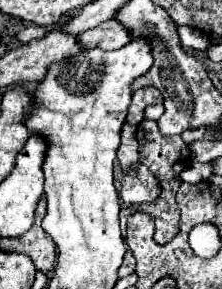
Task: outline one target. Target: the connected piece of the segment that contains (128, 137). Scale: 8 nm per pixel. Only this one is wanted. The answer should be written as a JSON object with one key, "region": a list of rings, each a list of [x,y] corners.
{"region":[[[125,123],[121,129],[121,147],[117,151],[117,159],[121,163],[121,169],[129,173],[135,165],[141,163],[139,153],[139,139],[137,139],[137,125]]]}

